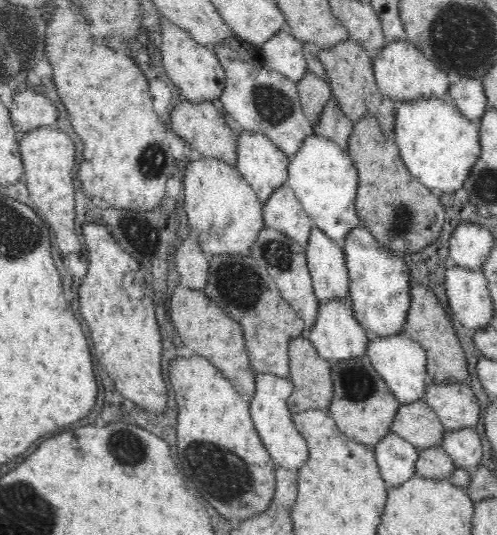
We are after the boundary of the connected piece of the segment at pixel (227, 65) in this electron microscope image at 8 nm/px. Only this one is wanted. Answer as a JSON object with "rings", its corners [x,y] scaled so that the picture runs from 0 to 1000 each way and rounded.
{"rings":[[[477,65],[433,80],[427,93],[451,131],[451,161],[441,179],[451,206],[489,243],[533,250],[586,299],[612,258],[632,249],[604,196],[596,153],[537,123],[523,90]]]}

